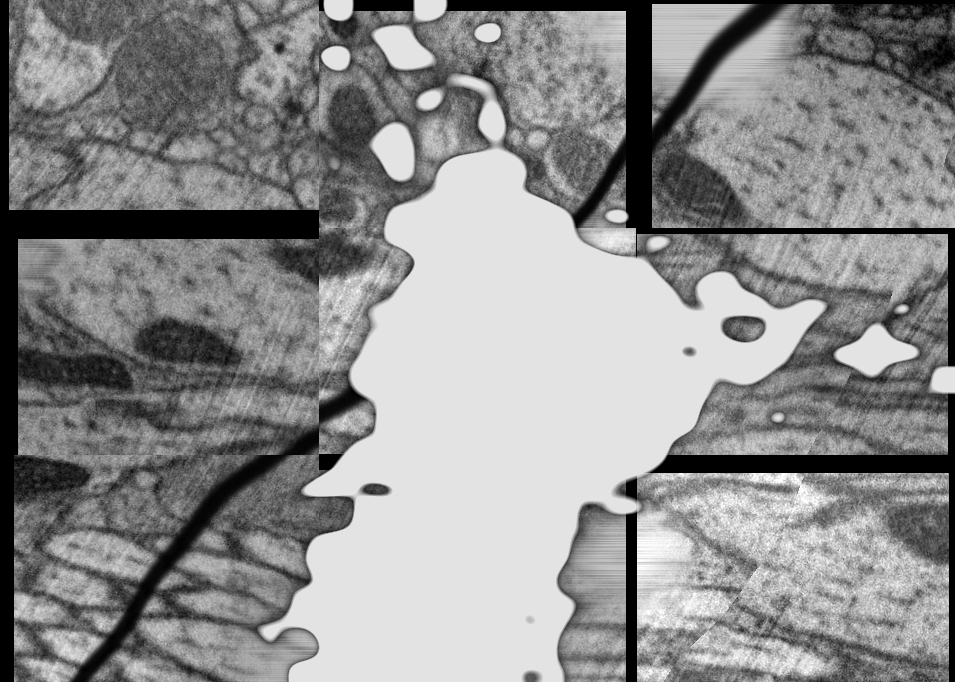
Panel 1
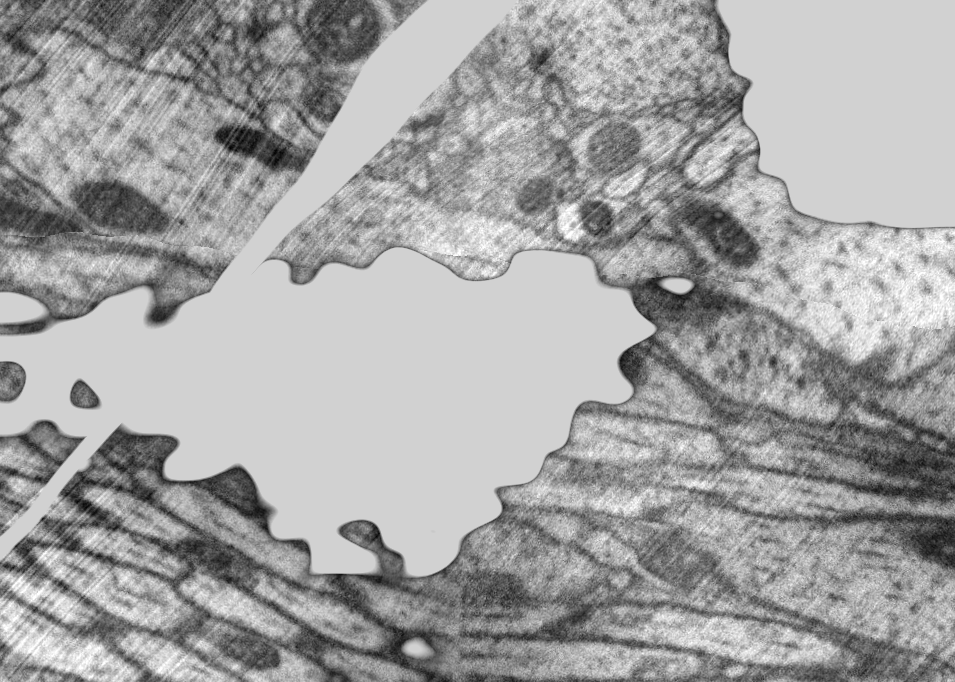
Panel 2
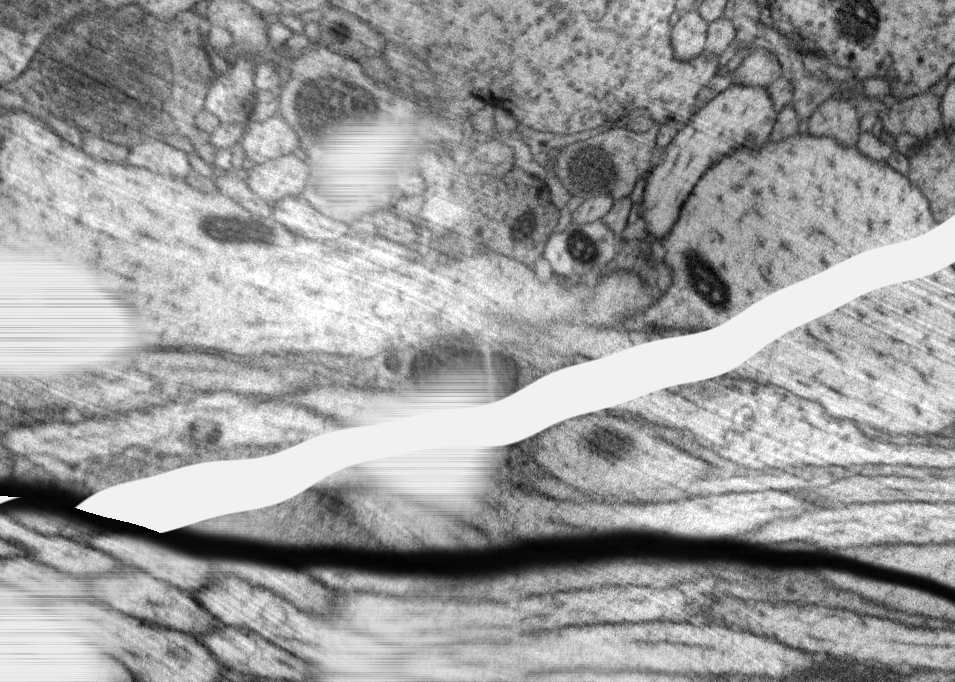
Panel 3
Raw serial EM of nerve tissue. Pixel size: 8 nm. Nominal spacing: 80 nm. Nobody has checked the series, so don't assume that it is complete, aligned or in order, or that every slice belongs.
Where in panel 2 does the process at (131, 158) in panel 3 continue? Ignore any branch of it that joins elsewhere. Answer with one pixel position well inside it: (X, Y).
(166, 59)

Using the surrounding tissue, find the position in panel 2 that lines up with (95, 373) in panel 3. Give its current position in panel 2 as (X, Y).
(76, 263)

